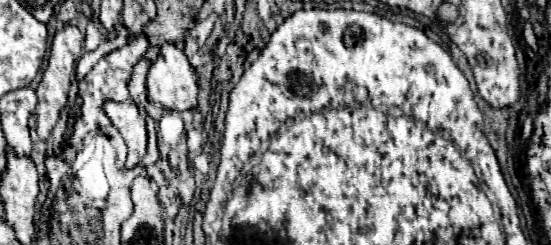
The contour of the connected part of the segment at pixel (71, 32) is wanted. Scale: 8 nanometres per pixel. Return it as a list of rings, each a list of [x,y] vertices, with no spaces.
[[[64,24],[54,34],[52,48],[50,48],[50,58],[48,58],[48,68],[44,70],[42,82],[36,88],[36,94],[38,94],[38,106],[36,106],[36,112],[34,112],[36,114],[36,132],[44,140],[52,132],[52,128],[54,128],[58,116],[60,116],[60,110],[64,108],[64,104],[68,100],[68,90],[70,90],[72,74],[74,74],[74,64],[76,64],[76,58],[82,52],[82,38],[84,38],[82,32],[72,24]]]

